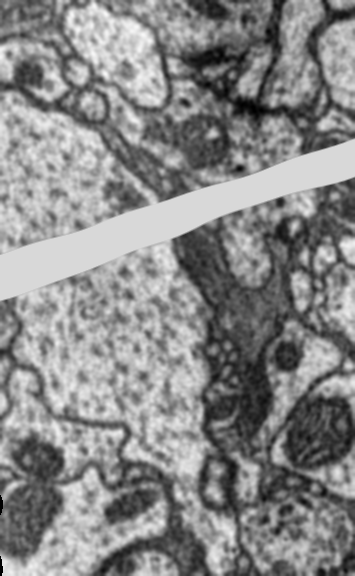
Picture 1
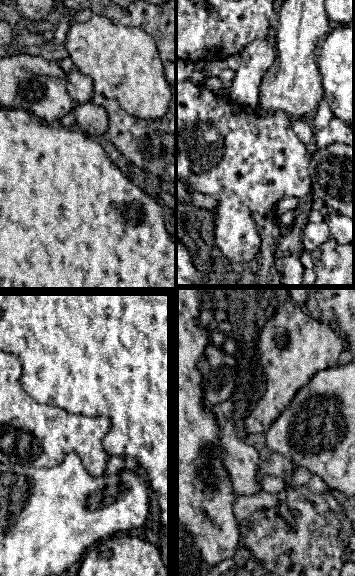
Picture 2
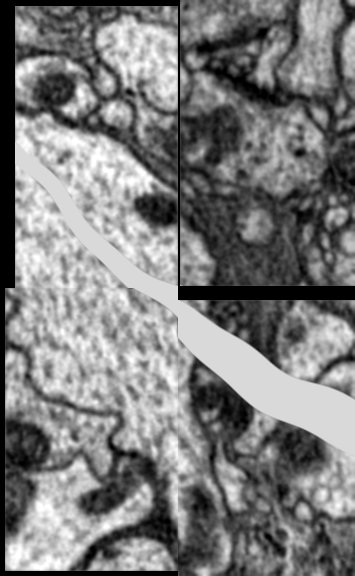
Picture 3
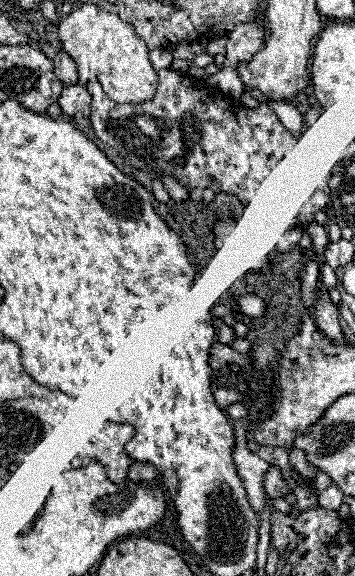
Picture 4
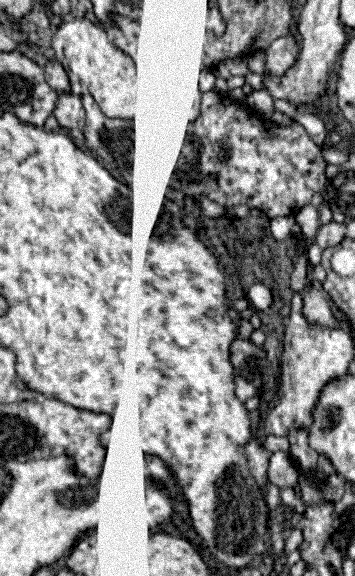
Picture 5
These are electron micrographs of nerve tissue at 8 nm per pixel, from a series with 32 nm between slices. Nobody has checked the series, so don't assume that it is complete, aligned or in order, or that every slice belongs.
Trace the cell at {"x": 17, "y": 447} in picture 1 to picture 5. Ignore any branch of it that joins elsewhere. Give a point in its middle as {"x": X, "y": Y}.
{"x": 48, "y": 429}

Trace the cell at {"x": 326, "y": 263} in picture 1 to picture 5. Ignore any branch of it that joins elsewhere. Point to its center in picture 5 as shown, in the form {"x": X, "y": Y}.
{"x": 330, "y": 235}

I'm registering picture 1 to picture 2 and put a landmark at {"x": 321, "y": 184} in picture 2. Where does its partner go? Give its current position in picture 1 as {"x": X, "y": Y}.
{"x": 331, "y": 204}

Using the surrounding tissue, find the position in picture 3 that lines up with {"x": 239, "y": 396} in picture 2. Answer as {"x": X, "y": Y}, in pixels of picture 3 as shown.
{"x": 228, "y": 418}

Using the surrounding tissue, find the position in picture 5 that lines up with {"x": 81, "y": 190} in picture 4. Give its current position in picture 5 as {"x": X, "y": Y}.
{"x": 89, "y": 206}

